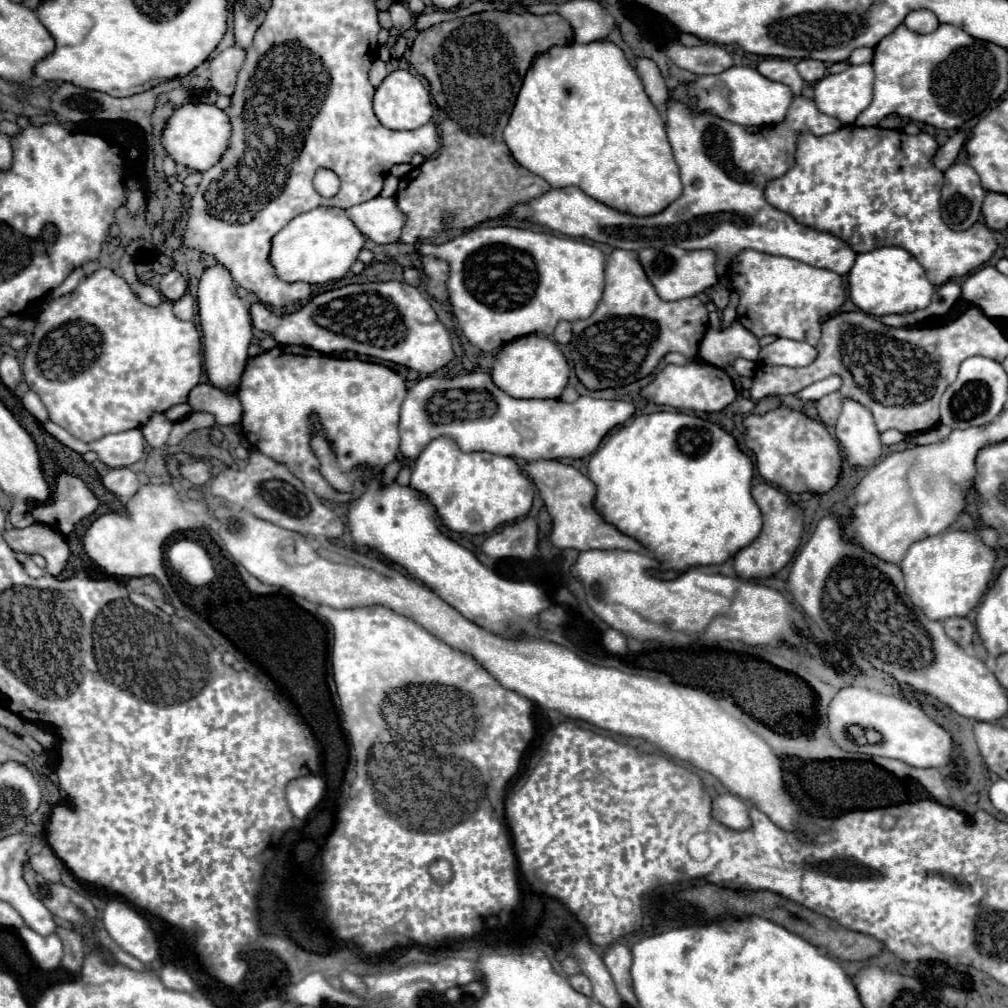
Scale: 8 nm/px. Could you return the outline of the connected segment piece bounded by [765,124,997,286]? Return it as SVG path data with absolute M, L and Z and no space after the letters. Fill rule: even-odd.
M857 124L843 126L837 132L825 136L803 132L797 138L793 166L783 176L767 182L765 200L773 208L793 216L797 222L809 228L833 232L835 236L843 238L857 254L871 252L871 246L899 246L919 260L933 286L941 286L989 262L997 250L997 240L993 232L981 222L973 224L965 232L955 232L943 224L939 208L943 174L931 164L931 156L935 154L935 150L937 142L923 132L917 136L909 136L901 130L863 128Z

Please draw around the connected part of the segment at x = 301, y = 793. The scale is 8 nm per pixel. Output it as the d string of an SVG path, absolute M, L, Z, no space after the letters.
M303 776L291 780L287 786L287 804L297 818L307 818L309 812L321 802L325 782L319 776Z

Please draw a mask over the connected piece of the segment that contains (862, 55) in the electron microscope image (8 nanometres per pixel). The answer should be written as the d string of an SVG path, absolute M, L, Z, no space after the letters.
M857 48L849 58L851 64L865 64L871 60L873 60L873 48Z

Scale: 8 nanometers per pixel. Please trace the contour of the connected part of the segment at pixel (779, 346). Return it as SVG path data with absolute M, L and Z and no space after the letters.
M777 338L773 344L761 348L757 362L767 366L809 366L815 358L815 346L789 338Z

